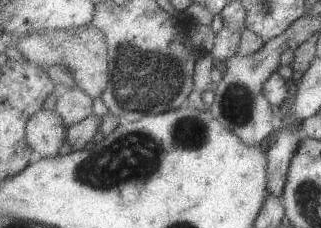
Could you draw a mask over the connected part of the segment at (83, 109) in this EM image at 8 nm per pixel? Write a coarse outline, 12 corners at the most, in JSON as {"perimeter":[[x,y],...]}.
{"perimeter":[[76,85],[58,89],[55,113],[66,127],[93,113]]}

